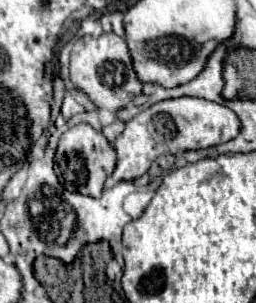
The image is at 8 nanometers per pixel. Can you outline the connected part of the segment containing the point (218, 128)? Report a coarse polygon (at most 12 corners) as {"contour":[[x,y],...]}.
{"contour":[[200,97],[150,105],[116,137],[114,181],[164,153],[240,133],[236,113]]}

